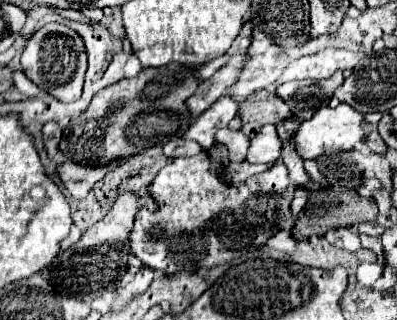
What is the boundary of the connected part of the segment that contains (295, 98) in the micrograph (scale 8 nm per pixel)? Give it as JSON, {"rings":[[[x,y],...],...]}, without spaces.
{"rings":[[[335,73],[331,79],[323,79],[323,81],[313,81],[313,79],[289,81],[279,85],[273,93],[289,105],[295,117],[309,119],[313,113],[317,113],[317,109],[327,107],[329,99],[333,97],[335,89],[341,83],[343,83],[343,75]]]}

